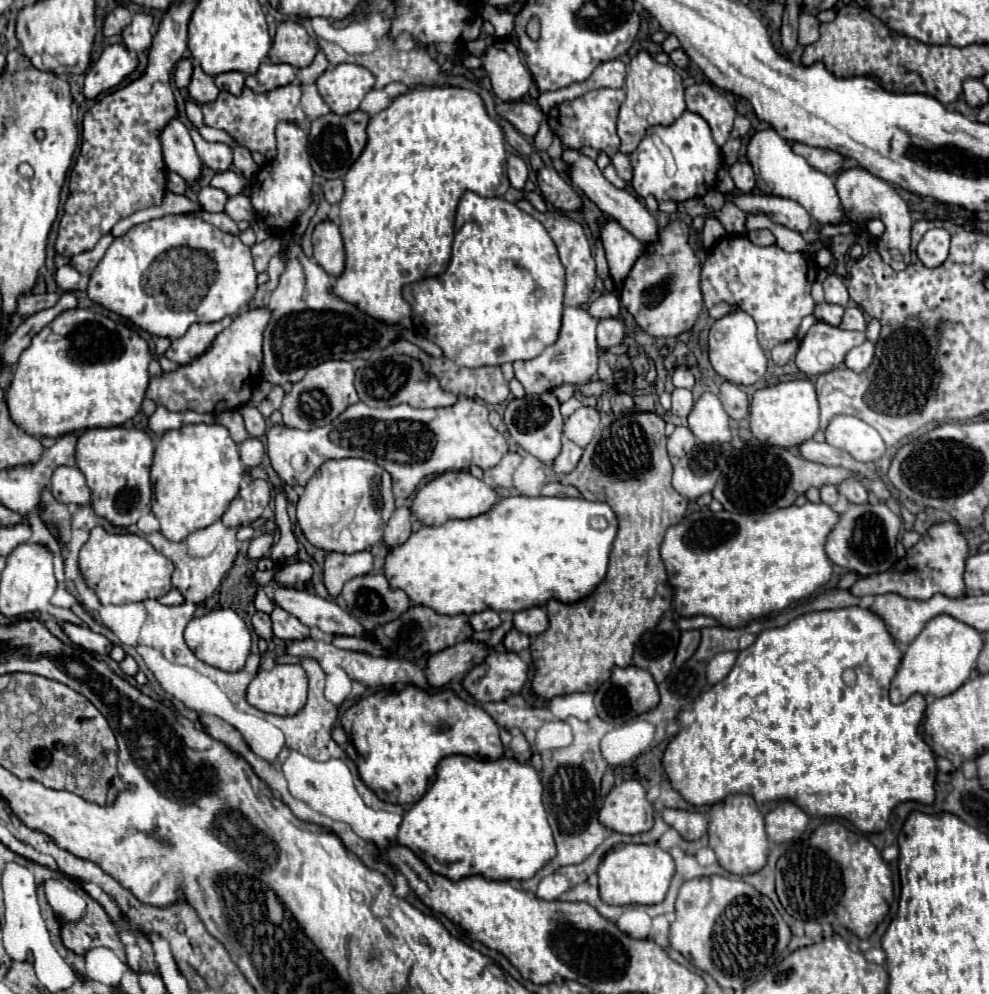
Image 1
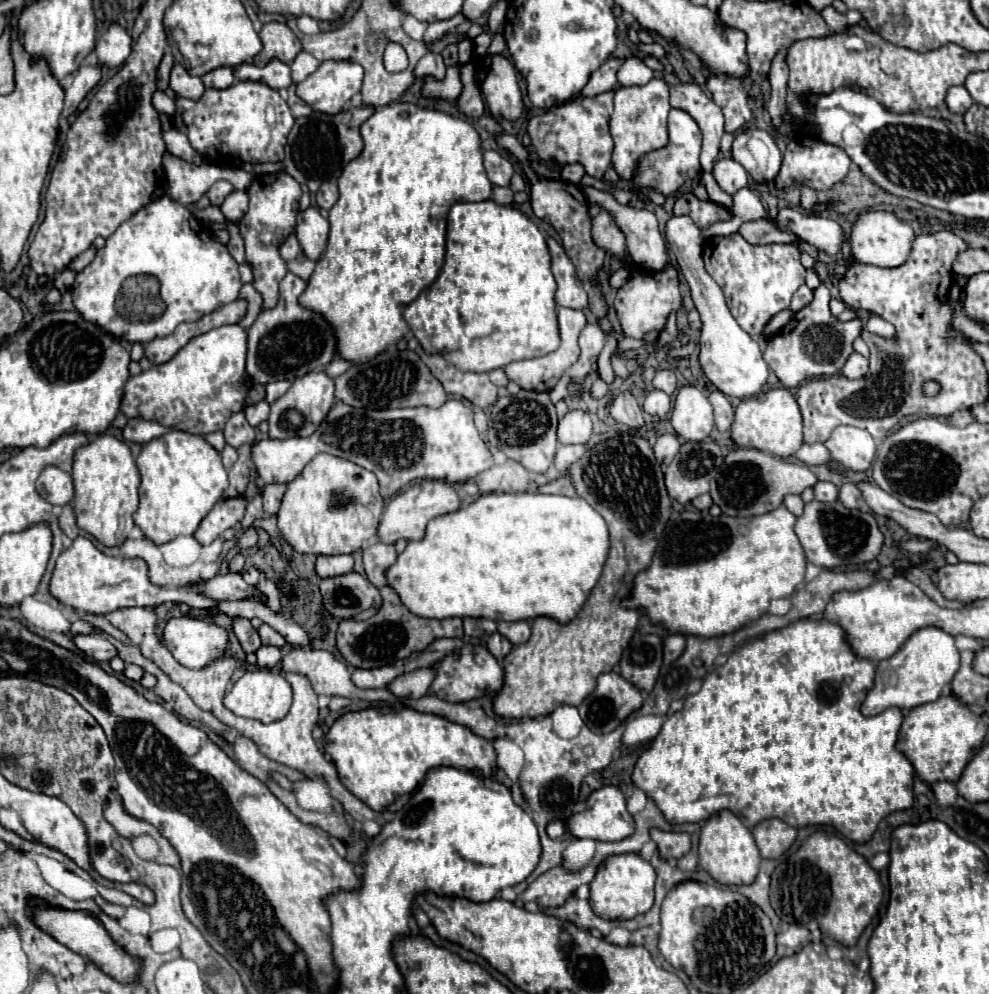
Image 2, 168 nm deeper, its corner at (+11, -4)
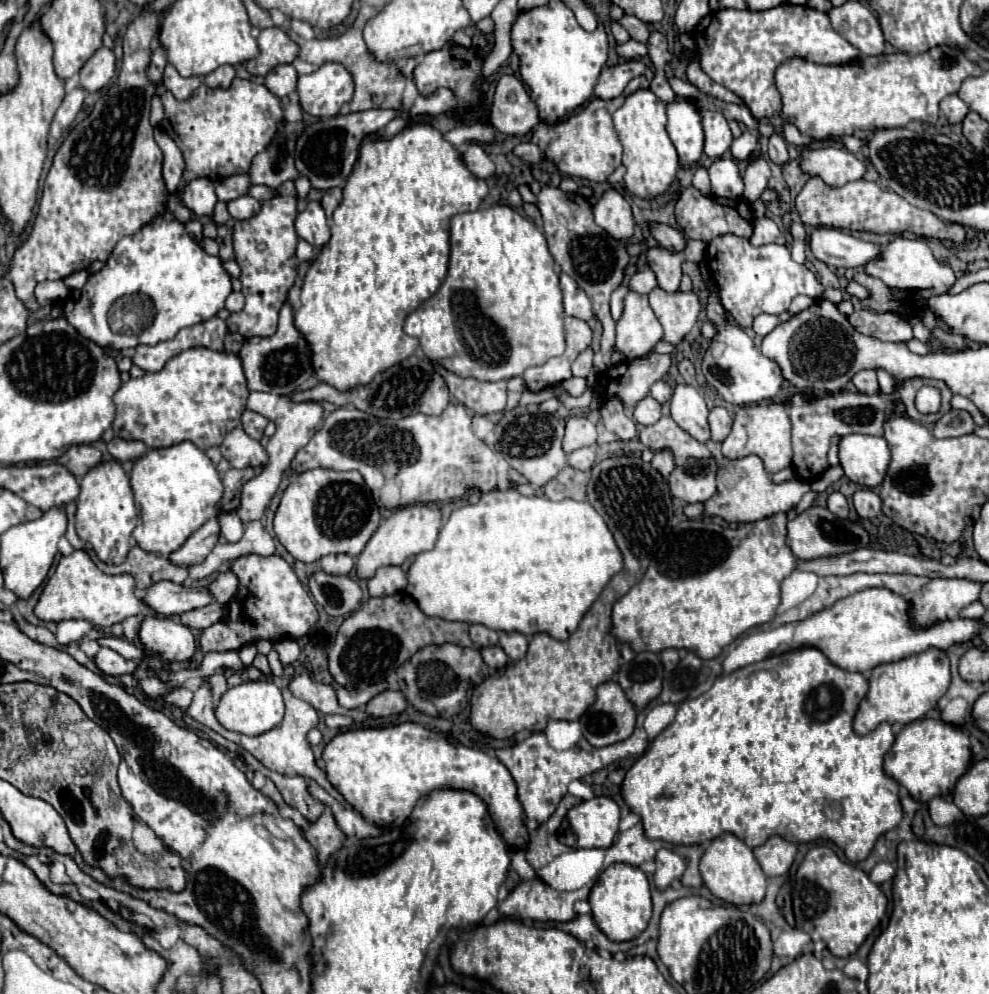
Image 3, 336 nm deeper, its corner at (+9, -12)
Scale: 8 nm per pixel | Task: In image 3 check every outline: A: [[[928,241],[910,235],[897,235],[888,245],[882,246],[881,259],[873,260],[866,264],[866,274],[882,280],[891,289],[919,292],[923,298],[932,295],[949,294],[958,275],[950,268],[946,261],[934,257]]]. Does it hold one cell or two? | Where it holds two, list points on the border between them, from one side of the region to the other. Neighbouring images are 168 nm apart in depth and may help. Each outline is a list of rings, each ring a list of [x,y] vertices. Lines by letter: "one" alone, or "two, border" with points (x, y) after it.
A: one

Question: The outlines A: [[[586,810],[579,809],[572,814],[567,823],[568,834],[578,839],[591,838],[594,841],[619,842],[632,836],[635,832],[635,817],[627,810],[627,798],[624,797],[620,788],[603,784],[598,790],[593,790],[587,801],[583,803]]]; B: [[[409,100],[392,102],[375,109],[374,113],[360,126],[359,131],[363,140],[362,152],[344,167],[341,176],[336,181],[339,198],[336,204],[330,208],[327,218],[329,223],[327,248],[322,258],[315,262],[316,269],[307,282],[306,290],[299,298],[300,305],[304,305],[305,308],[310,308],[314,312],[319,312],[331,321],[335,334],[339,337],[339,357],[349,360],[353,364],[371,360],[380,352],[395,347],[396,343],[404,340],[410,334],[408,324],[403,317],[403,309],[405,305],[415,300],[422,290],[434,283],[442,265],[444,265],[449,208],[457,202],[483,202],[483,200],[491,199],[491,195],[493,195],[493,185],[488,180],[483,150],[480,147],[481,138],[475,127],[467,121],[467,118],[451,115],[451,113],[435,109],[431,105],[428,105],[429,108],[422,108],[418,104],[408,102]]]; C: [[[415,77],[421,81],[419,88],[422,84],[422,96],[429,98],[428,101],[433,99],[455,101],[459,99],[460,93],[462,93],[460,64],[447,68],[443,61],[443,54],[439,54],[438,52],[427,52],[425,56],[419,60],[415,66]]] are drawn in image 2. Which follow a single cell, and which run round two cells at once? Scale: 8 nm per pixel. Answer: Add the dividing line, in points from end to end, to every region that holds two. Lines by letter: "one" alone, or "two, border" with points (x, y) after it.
A: one
B: one
C: two, border (447, 68), (442, 78), (426, 75), (420, 80)

